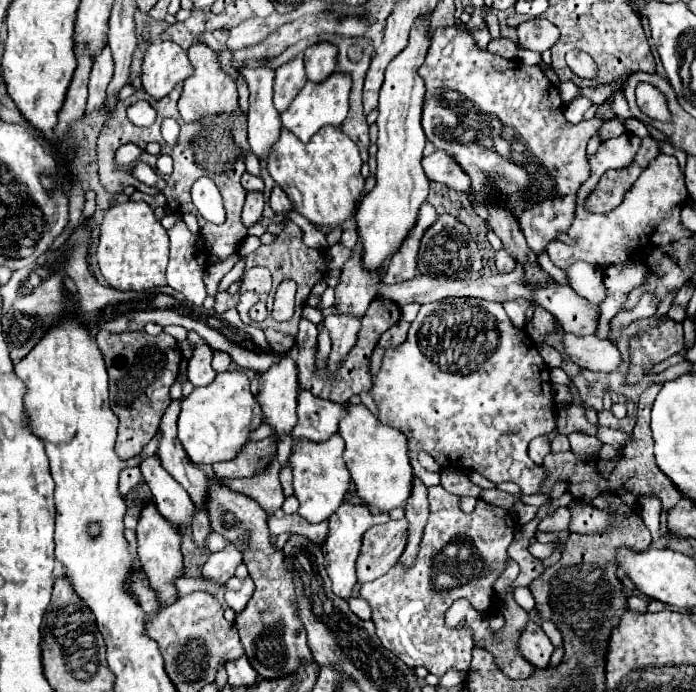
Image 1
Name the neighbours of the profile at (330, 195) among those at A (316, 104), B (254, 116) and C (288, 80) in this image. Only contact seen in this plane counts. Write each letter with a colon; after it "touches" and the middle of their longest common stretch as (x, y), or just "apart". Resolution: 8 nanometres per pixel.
A: touches (312, 136)
B: touches (274, 144)
C: apart

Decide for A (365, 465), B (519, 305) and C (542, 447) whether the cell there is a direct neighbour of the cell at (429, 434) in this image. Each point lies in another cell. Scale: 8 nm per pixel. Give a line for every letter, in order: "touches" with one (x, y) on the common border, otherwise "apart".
A: touches (397, 430)
B: touches (509, 317)
C: touches (527, 450)

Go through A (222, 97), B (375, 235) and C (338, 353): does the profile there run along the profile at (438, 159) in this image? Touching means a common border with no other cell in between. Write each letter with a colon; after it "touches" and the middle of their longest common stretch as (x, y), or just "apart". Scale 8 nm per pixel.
A: apart
B: touches (424, 170)
C: apart

